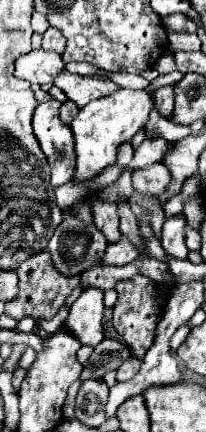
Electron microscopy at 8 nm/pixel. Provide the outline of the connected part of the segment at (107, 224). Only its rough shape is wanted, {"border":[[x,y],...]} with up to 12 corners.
{"border":[[96,200],[94,224],[108,242],[122,238],[116,204]]}

